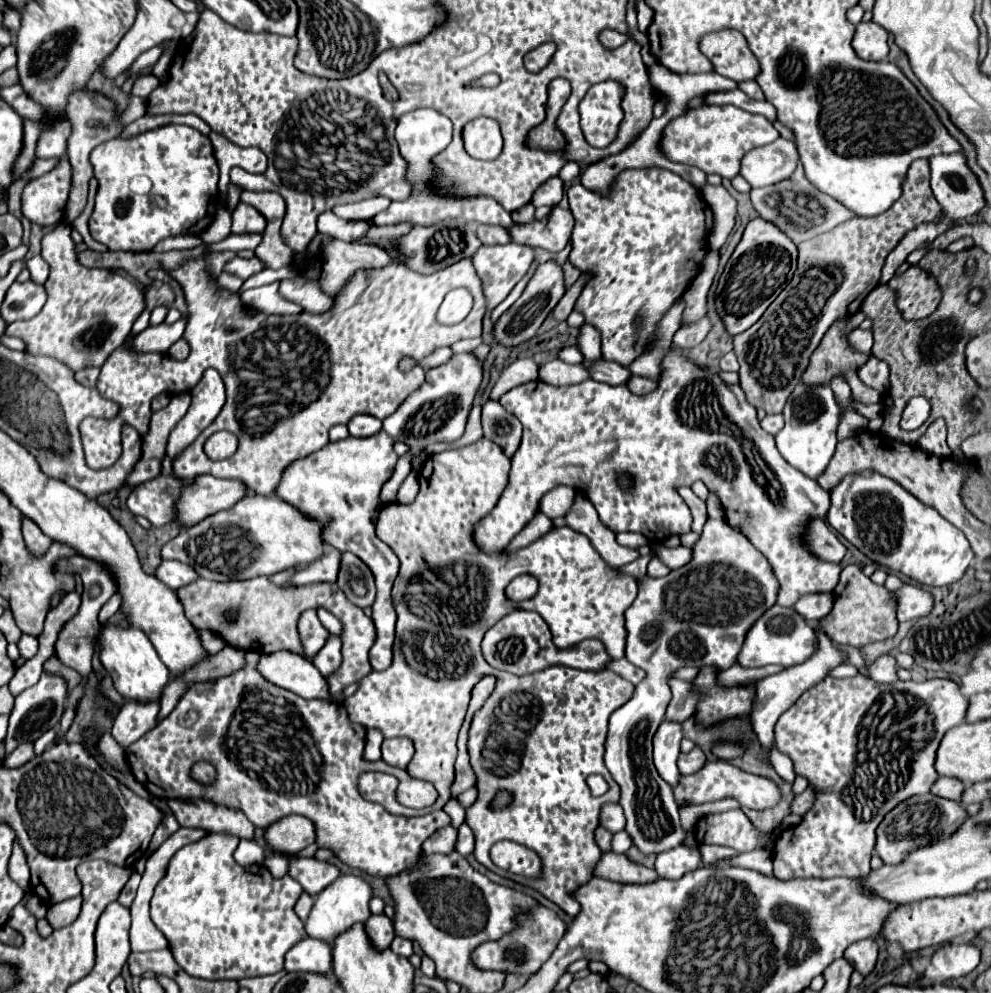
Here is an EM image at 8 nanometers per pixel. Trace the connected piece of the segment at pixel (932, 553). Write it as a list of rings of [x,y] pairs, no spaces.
[[[877,472],[845,476],[845,480],[831,490],[827,522],[877,564],[889,566],[925,586],[957,582],[975,556],[959,528],[945,520],[935,508],[919,502],[905,488]]]

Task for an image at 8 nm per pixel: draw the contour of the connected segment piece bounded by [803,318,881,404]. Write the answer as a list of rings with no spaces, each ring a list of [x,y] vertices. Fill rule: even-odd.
[[[845,318],[837,320],[837,322],[829,328],[829,332],[823,336],[819,348],[817,348],[817,350],[813,352],[813,356],[811,356],[811,364],[809,364],[809,368],[805,370],[803,382],[805,382],[807,386],[823,386],[823,384],[829,384],[835,376],[843,376],[843,378],[847,380],[847,384],[849,384],[851,388],[855,388],[855,402],[859,402],[859,404],[879,402],[879,400],[881,400],[881,394],[879,394],[877,390],[871,390],[869,386],[865,386],[865,384],[857,378],[857,368],[863,366],[869,358],[867,358],[865,354],[853,352],[853,350],[849,348],[849,344],[847,344],[847,338],[841,338],[841,332],[843,332],[845,322],[847,322]]]

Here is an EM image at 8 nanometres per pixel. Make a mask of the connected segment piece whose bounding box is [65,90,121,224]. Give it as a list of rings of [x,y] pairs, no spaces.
[[[81,92],[77,96],[71,96],[69,102],[69,120],[71,120],[71,136],[69,136],[69,146],[67,146],[67,154],[69,154],[69,162],[71,162],[71,192],[69,192],[69,200],[67,200],[67,208],[65,208],[65,220],[71,224],[81,210],[85,208],[85,200],[87,200],[87,186],[89,180],[93,176],[93,168],[89,164],[89,152],[93,146],[107,142],[115,136],[121,134],[121,126],[117,124],[117,116],[113,112],[113,102],[109,102],[107,98],[99,96],[99,94],[89,94],[89,92]]]

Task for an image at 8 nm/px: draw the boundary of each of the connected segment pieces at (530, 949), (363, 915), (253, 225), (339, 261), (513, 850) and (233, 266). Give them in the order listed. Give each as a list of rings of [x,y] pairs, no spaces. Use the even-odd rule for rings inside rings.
[[[537,906],[529,916],[521,916],[523,928],[517,928],[517,932],[511,932],[509,936],[503,936],[497,942],[485,944],[485,960],[473,960],[473,964],[479,970],[505,970],[505,972],[521,972],[531,974],[537,972],[553,954],[559,940],[565,936],[567,924],[549,908]]]
[[[343,874],[341,880],[337,880],[337,884],[331,884],[329,888],[325,888],[325,892],[321,892],[321,896],[317,896],[315,906],[305,922],[307,936],[313,936],[315,940],[323,940],[329,946],[333,946],[339,934],[347,932],[347,928],[351,928],[353,924],[363,924],[371,916],[367,906],[369,900],[371,900],[371,886],[357,876]]]
[[[239,202],[235,212],[233,212],[233,226],[231,232],[243,234],[243,232],[263,232],[265,228],[265,218],[245,202]]]
[[[329,242],[323,248],[323,272],[319,278],[325,294],[335,296],[351,272],[389,264],[389,254],[376,246]]]
[[[509,840],[497,842],[491,848],[491,860],[501,870],[509,870],[509,872],[521,874],[521,876],[537,876],[541,870],[541,860],[533,850],[513,844]]]
[[[233,258],[229,260],[225,266],[223,266],[223,272],[229,272],[229,274],[235,274],[239,278],[249,278],[253,276],[255,272],[263,270],[265,266],[257,260],[257,258],[251,258],[251,260],[243,260],[243,258]]]

